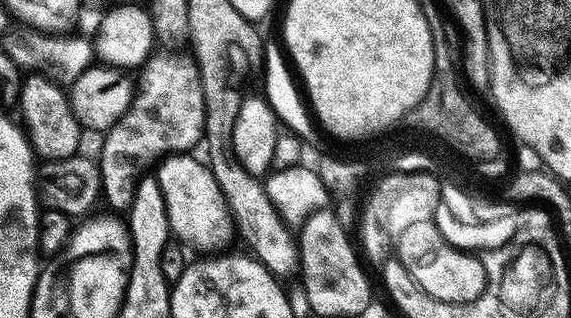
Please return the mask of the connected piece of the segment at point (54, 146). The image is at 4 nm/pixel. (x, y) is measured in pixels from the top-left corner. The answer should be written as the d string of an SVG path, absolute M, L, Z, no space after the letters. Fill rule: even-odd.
M31 72L24 77L23 87L19 93L18 109L23 109L22 125L25 127L27 140L31 149L40 159L52 162L62 158L71 158L80 153L79 118L73 112L71 100L66 89L58 81L48 78L46 74Z

